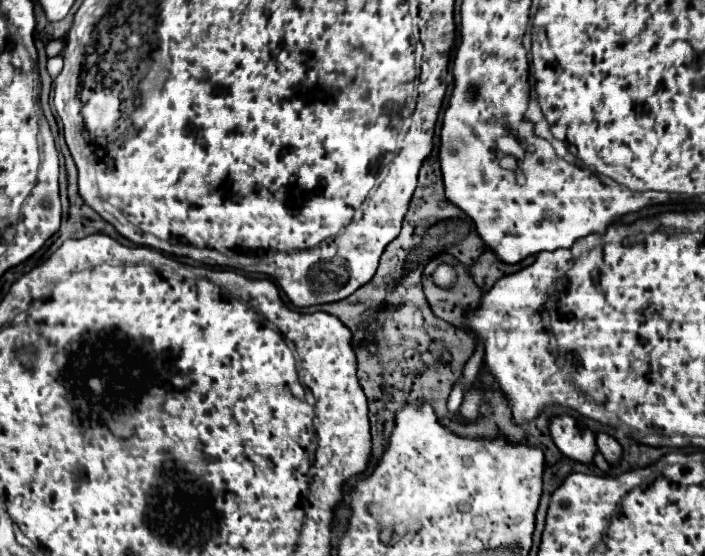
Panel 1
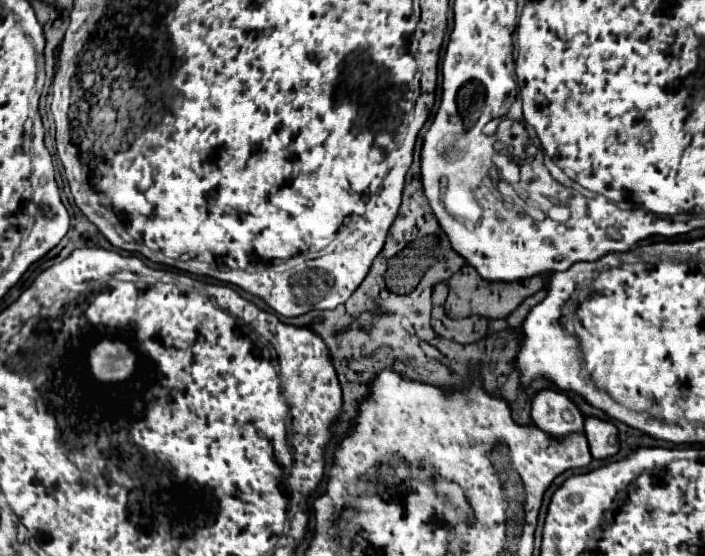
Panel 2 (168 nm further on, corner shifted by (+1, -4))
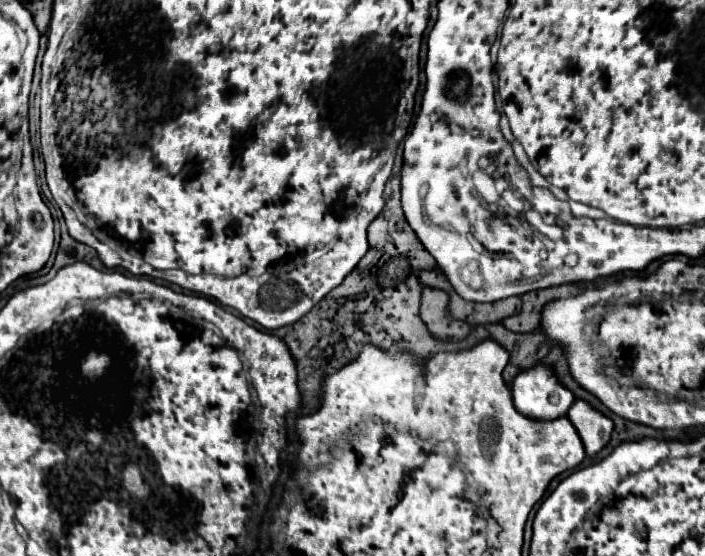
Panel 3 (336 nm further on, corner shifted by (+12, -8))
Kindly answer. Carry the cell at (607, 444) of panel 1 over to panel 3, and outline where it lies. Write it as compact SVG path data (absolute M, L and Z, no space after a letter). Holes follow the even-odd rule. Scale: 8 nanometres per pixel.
M580 398L574 400L574 404L568 410L568 418L576 426L588 456L594 456L608 444L614 422L596 408L592 408L588 402Z

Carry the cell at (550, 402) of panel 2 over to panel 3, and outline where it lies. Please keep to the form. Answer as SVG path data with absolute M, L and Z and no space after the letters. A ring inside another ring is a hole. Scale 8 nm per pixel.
M536 364L534 368L520 372L512 380L512 396L516 410L536 420L560 418L576 400L546 364Z

